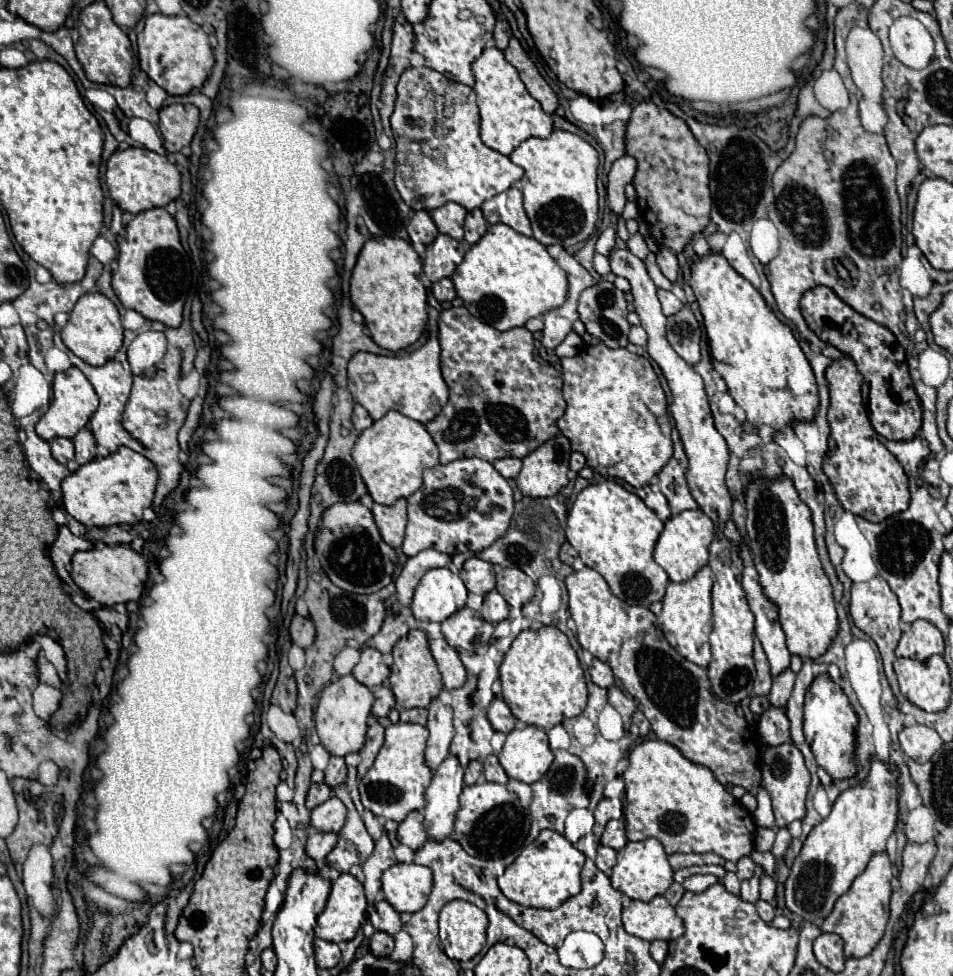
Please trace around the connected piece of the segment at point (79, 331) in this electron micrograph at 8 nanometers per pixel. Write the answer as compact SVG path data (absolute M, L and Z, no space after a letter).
M92 292L84 294L76 302L68 324L62 328L62 342L68 346L68 350L72 350L90 366L102 366L104 362L114 358L114 354L122 348L122 332L124 328L120 322L118 308L104 294Z

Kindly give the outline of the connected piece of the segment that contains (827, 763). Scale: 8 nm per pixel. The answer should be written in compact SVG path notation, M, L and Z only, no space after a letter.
M828 674L816 676L806 690L804 734L806 742L810 744L816 756L816 762L832 776L832 780L850 778L856 774L856 760L854 760L856 726L858 726L858 716L852 710L848 696L842 692L842 688Z

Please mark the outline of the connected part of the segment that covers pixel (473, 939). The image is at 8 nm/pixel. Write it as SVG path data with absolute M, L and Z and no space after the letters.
M452 900L440 910L440 942L448 958L472 960L486 942L488 916L478 906Z

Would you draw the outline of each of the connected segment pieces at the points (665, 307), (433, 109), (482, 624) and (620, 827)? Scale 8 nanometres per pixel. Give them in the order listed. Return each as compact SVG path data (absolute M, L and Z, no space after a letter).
M658 290L658 300L660 300L662 312L664 312L666 316L672 316L672 314L680 312L682 306L684 306L684 302L680 302L670 290Z
M422 66L406 68L398 82L398 98L394 114L390 116L394 140L396 140L396 188L402 200L412 210L434 210L446 202L456 202L466 210L482 206L482 202L508 190L516 184L524 170L510 162L508 156L488 148L480 140L480 116L476 106L476 94L470 86L454 82L444 74Z
M462 608L442 622L442 632L448 644L456 650L480 652L480 642L492 640L492 626L480 618L478 612Z
M610 820L606 824L606 830L602 834L602 846L610 846L614 850L620 850L626 846L628 838L626 838L626 830L624 830L624 824L620 820Z

